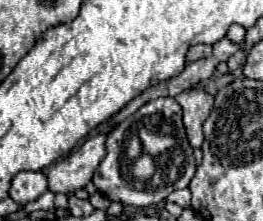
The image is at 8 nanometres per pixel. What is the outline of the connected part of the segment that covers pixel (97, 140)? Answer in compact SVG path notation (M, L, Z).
M98 133L88 137L76 151L60 159L48 171L48 187L54 193L68 193L84 187L90 179L100 161L106 155L106 133Z

